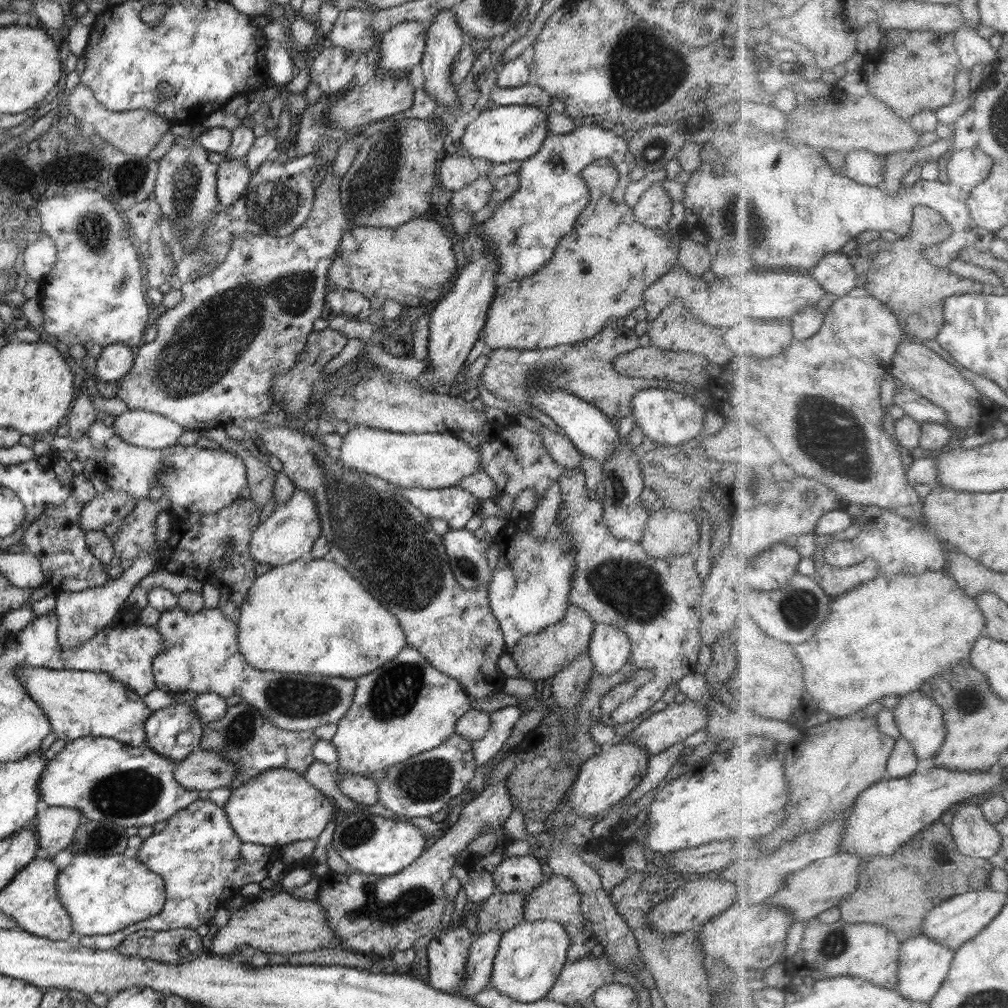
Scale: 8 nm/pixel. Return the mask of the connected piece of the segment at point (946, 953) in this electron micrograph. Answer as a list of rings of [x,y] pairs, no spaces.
[[[925,933],[907,940],[901,948],[901,980],[897,991],[912,1000],[933,1001],[948,980],[956,955],[956,950],[932,940]]]

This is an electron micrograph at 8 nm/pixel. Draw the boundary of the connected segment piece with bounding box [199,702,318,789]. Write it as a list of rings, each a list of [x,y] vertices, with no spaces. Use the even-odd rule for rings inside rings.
[[[238,703],[228,707],[226,715],[220,720],[203,724],[202,748],[217,752],[239,766],[237,775],[230,781],[229,788],[236,788],[249,778],[275,768],[286,768],[302,775],[315,761],[314,743],[318,741],[313,731],[286,731],[272,723],[250,704]]]

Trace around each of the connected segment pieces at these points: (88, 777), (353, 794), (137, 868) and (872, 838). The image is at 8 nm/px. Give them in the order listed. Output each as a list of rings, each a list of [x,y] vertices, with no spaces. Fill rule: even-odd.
[[[82,737],[67,741],[57,754],[51,754],[38,783],[38,792],[46,806],[75,808],[86,819],[108,820],[121,827],[153,826],[155,822],[168,820],[181,808],[187,807],[198,799],[199,791],[186,790],[174,778],[176,762],[160,756],[146,744],[138,747],[128,746],[104,737]]]
[[[334,767],[340,790],[350,799],[364,806],[379,802],[377,784],[371,777],[360,774],[339,774]]]
[[[76,854],[55,880],[58,900],[72,919],[75,938],[114,934],[157,915],[166,901],[164,879],[146,868],[138,858],[123,854],[90,856]]]
[[[932,768],[927,774],[914,773],[904,778],[884,779],[865,790],[854,804],[853,813],[845,828],[842,852],[864,858],[890,856],[906,846],[917,834],[940,822],[944,812],[956,802],[966,803],[974,796],[994,790],[1006,782],[1000,768],[986,772]]]

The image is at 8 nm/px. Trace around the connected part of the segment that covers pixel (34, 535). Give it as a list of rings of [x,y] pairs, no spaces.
[[[71,495],[57,507],[42,512],[41,515],[25,530],[20,544],[24,544],[24,553],[38,557],[41,562],[45,583],[52,585],[55,594],[64,591],[83,592],[106,585],[111,579],[107,565],[100,562],[86,544],[85,532],[80,524],[80,511],[85,504]]]

